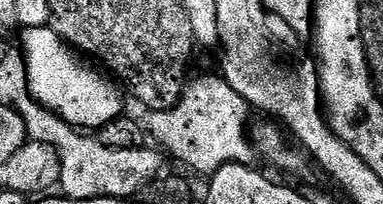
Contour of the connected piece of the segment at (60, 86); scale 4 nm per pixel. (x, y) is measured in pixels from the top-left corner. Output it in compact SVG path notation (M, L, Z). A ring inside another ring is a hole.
M27 28L20 34L19 44L25 58L29 93L37 103L78 130L96 130L122 115L122 93L117 93L99 73L80 64L78 53L62 40L54 28Z

